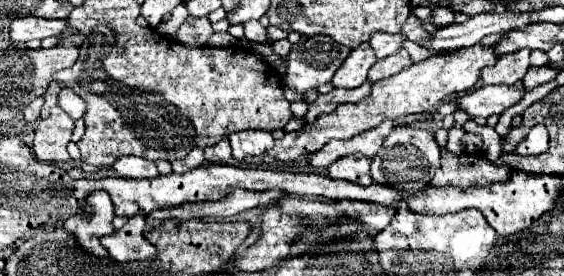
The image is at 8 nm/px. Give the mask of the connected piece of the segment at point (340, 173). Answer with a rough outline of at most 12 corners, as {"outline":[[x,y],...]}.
{"outline":[[362,154],[338,158],[328,168],[334,180],[360,186],[374,182],[372,160]]}

